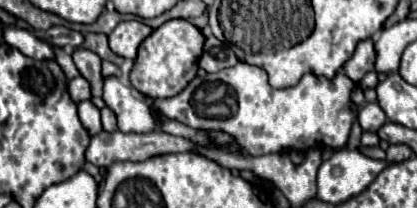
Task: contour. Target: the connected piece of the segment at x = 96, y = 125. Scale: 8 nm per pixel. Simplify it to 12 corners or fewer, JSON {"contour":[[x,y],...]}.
{"contour":[[89,100],[77,104],[77,114],[89,136],[103,130],[99,110]]}

